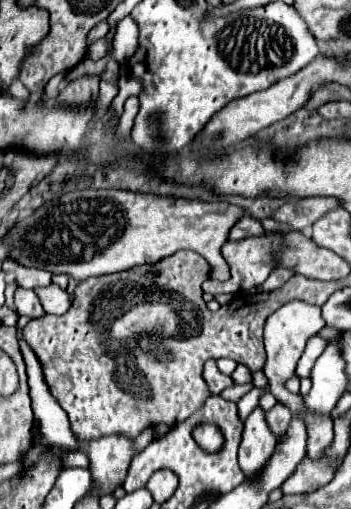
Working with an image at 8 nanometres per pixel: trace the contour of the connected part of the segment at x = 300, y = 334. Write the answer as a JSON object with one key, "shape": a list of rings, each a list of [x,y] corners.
{"shape":[[[290,300],[288,304],[284,304],[282,308],[278,308],[268,320],[266,320],[266,326],[264,326],[264,346],[266,346],[266,364],[264,364],[264,374],[268,378],[268,384],[270,384],[270,392],[274,396],[278,396],[278,402],[286,404],[292,412],[294,408],[298,408],[298,404],[302,402],[302,396],[300,394],[290,394],[286,388],[284,388],[284,380],[292,378],[294,376],[294,370],[296,370],[296,362],[298,358],[302,356],[304,352],[304,346],[306,342],[322,328],[322,316],[320,316],[320,308],[318,306],[310,306],[308,302],[304,300]]]}

